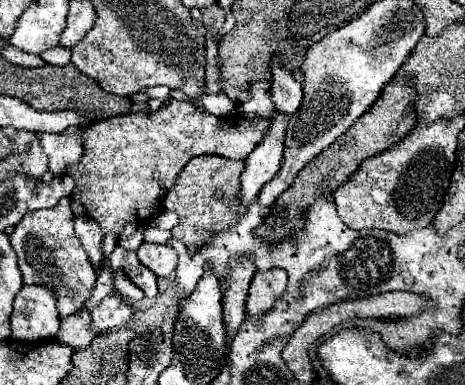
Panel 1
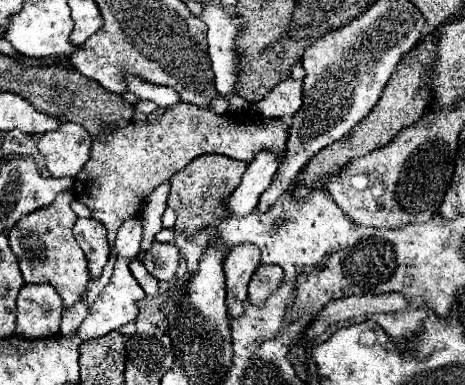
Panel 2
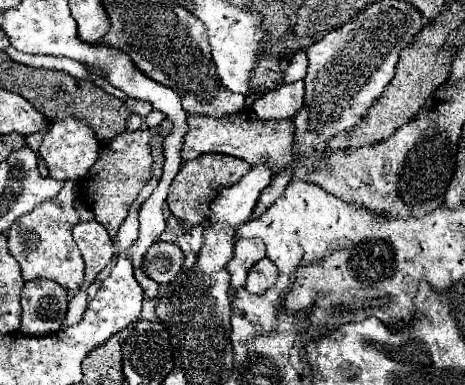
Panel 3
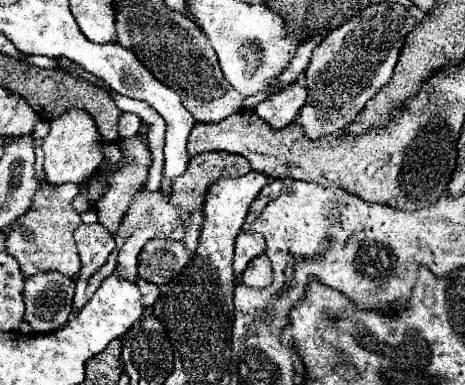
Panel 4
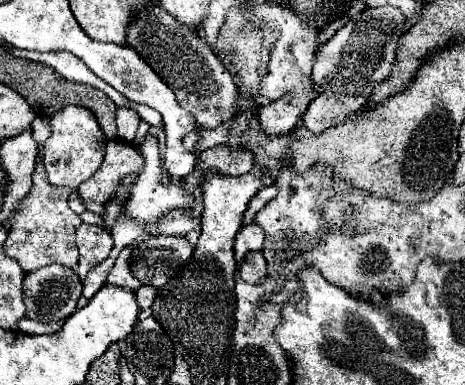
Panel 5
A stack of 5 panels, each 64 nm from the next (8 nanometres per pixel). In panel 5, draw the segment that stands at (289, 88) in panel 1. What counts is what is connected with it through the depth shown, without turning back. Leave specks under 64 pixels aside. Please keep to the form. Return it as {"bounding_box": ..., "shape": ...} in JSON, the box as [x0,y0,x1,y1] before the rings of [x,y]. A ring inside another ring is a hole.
{"bounding_box":[258,98,298,136],"shape":[[[280,98],[258,110],[260,124],[268,136],[284,136],[298,124],[298,108],[290,106],[290,98]]]}

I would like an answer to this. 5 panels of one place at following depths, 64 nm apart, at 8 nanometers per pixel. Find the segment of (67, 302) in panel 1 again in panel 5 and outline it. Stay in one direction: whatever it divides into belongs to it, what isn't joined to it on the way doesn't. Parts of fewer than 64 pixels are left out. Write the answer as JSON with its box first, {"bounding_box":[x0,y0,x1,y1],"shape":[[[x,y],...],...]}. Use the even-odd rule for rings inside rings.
{"bounding_box":[4,164,82,272],"shape":[[[38,164],[34,170],[34,186],[28,196],[24,196],[24,204],[20,204],[20,212],[8,220],[8,240],[4,244],[4,254],[14,258],[24,272],[34,272],[48,264],[62,264],[76,268],[78,264],[78,248],[74,242],[74,232],[82,224],[80,216],[68,208],[70,188],[54,188],[46,180],[44,166]]]}

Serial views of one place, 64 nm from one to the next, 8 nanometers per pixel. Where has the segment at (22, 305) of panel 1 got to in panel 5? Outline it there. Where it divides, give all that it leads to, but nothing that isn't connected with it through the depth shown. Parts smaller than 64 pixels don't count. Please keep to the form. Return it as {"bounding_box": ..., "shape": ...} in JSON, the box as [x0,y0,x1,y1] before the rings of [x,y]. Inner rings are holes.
{"bounding_box":[22,264,82,322],"shape":[[[50,264],[50,266],[38,268],[38,272],[26,274],[22,288],[24,288],[26,316],[38,322],[54,322],[70,316],[78,308],[78,300],[82,296],[82,282],[78,280],[76,272],[60,264]]]}

